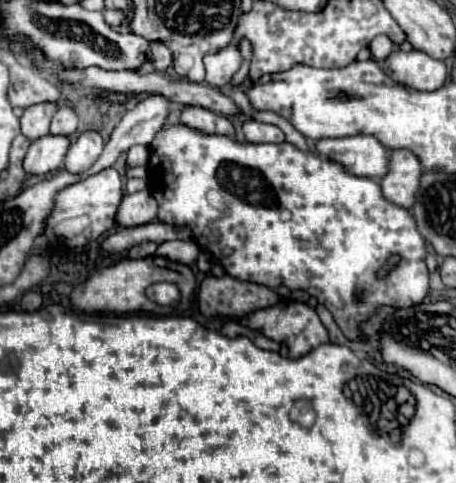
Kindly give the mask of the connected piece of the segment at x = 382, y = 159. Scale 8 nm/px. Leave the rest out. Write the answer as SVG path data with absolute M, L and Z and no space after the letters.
M365 134L319 140L317 152L321 156L331 156L331 160L343 160L351 172L371 176L373 180L381 180L387 174L391 158L389 148L385 148L375 136Z

